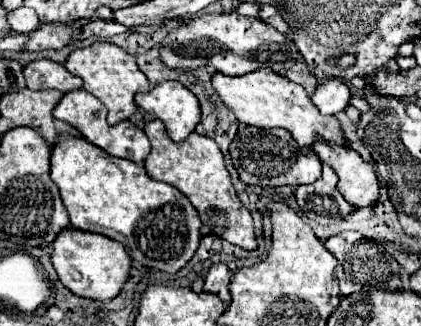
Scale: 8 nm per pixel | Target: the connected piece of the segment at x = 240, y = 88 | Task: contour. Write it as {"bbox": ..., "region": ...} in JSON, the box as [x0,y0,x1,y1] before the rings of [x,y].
{"bbox":[212,68,348,148],"region":[[[268,68],[234,78],[224,74],[214,74],[212,86],[216,88],[224,104],[234,110],[236,118],[242,124],[260,126],[260,128],[286,128],[302,148],[308,148],[318,140],[326,140],[342,146],[348,144],[336,116],[322,116],[300,84],[294,84],[284,76],[278,76]]]}

